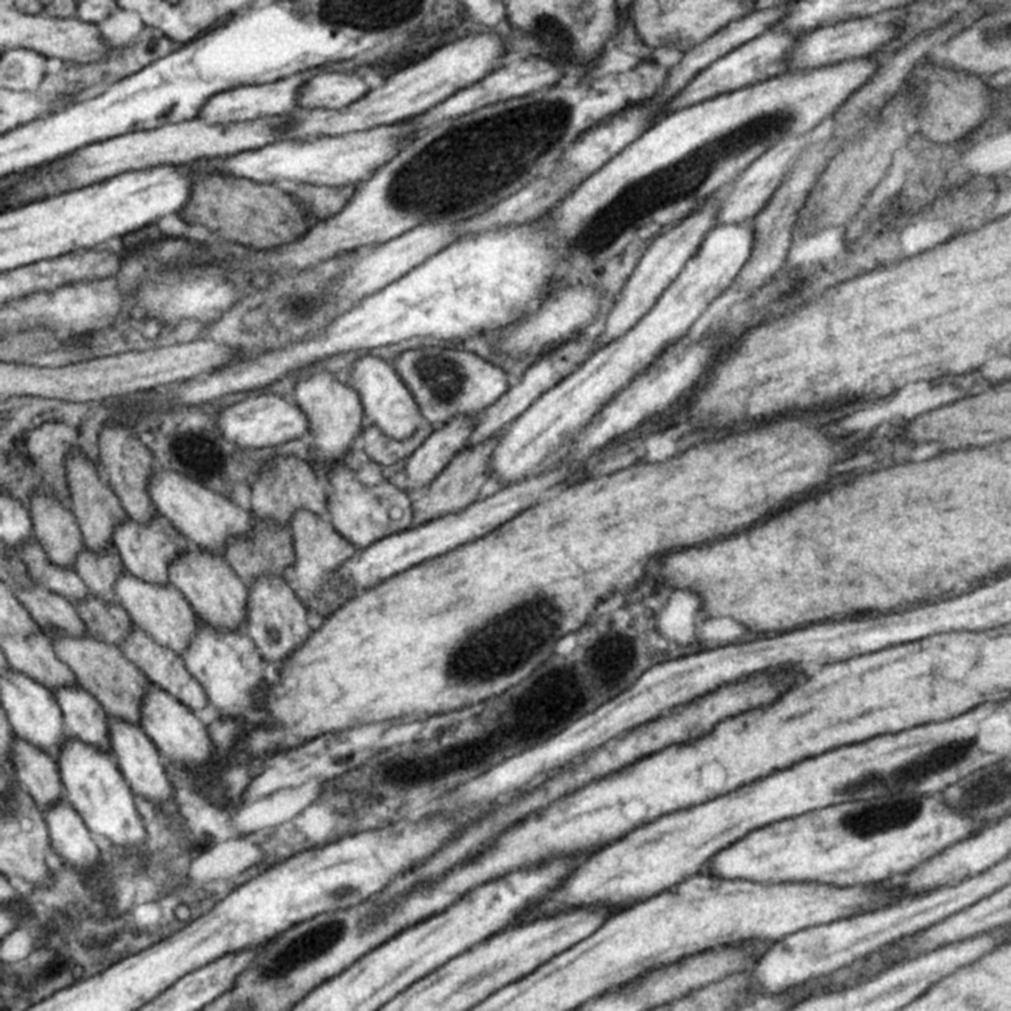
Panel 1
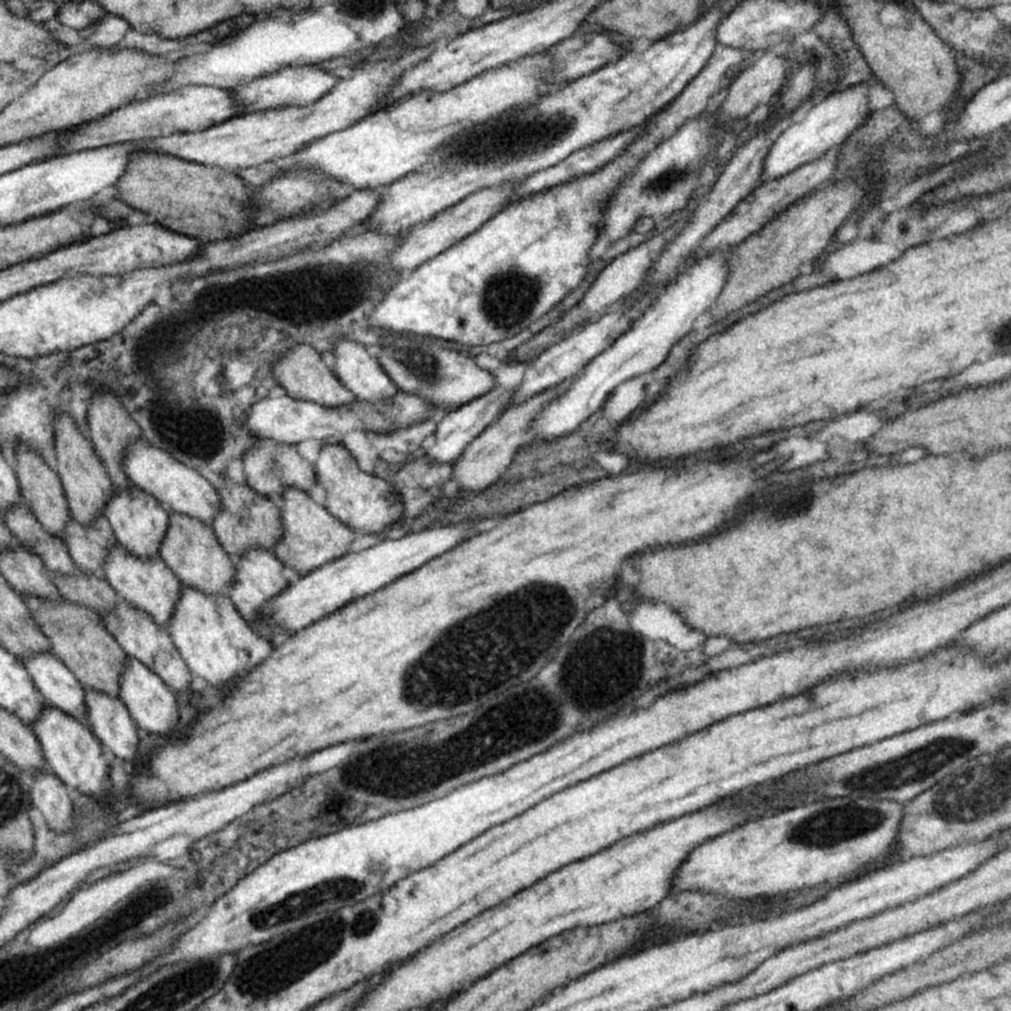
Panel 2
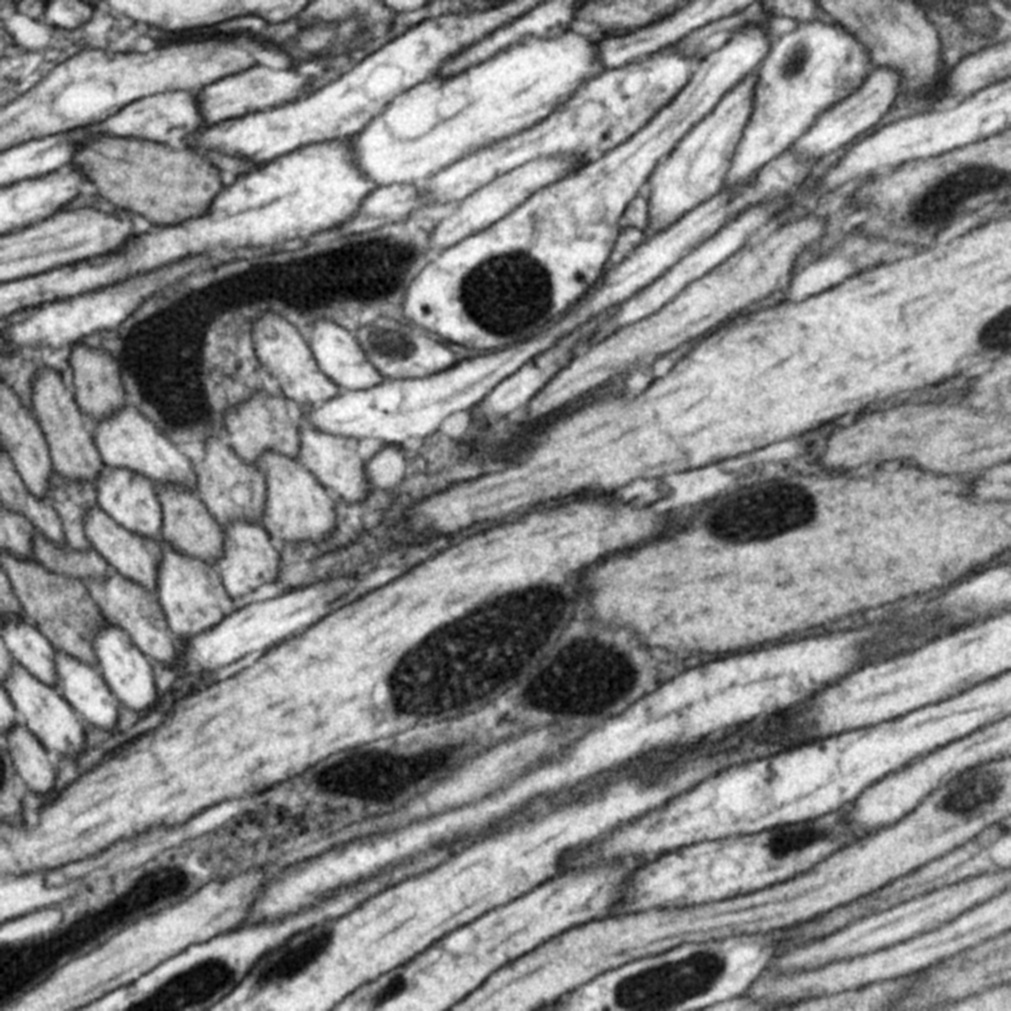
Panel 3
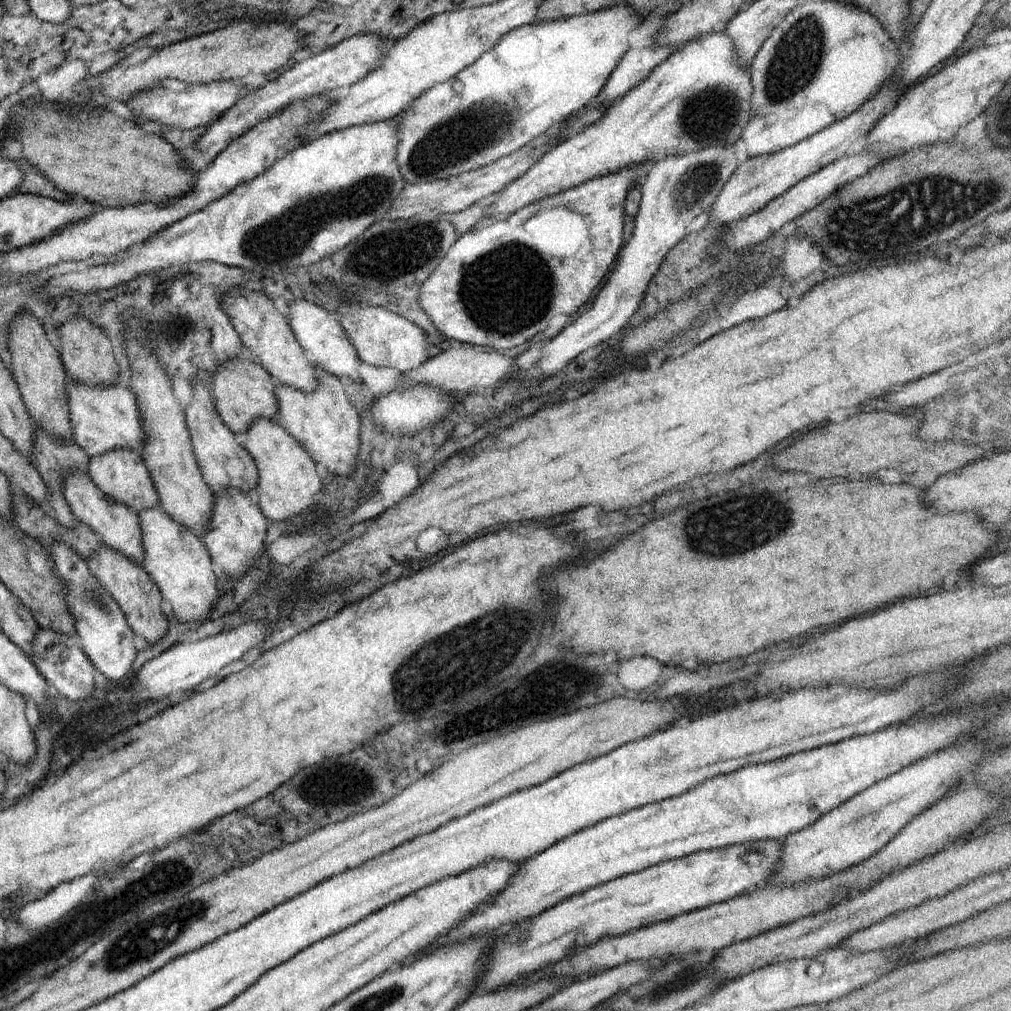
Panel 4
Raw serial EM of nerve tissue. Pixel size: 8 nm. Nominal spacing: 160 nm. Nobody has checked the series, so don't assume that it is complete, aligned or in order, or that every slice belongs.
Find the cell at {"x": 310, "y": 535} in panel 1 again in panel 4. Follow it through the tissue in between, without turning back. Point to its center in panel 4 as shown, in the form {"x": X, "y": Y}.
{"x": 288, "y": 482}

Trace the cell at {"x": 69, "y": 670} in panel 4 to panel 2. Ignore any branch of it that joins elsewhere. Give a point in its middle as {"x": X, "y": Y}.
{"x": 109, "y": 718}

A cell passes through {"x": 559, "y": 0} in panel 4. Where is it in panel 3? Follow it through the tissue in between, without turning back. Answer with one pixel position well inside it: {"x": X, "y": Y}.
{"x": 632, "y": 8}

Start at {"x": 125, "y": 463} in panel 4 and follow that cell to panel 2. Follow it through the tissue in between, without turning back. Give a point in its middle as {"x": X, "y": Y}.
{"x": 139, "y": 520}

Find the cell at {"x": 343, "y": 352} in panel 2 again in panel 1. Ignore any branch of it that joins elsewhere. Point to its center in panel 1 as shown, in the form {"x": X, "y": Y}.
{"x": 384, "y": 398}

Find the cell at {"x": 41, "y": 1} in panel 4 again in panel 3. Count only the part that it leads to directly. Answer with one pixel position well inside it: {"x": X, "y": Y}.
{"x": 65, "y": 12}

